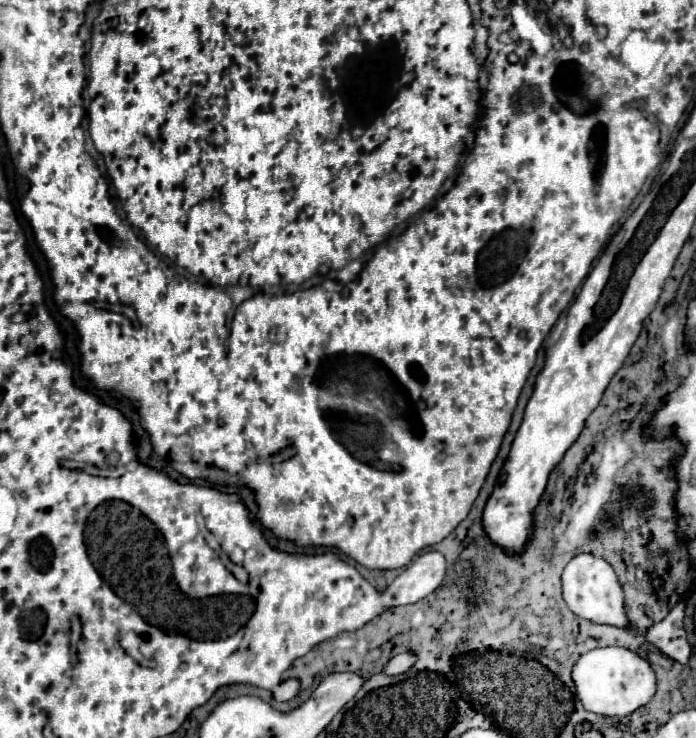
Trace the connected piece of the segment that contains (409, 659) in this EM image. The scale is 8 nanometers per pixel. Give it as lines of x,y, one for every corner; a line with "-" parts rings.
402,653
402,655
396,655
396,657
392,657
390,661
388,661
388,665
386,665
386,673
388,675
400,675
400,673
406,673
412,665
414,665
414,661
416,661
416,655
412,655
412,653

